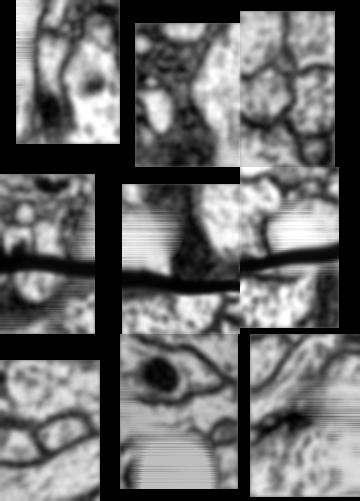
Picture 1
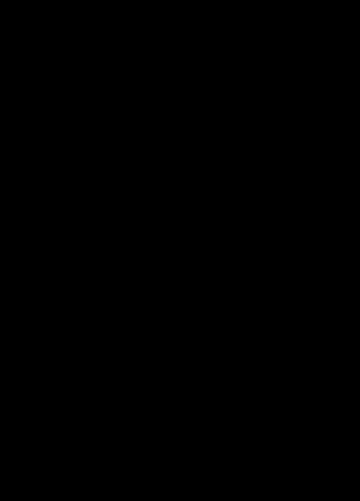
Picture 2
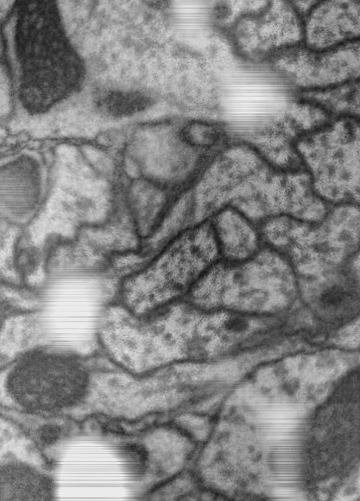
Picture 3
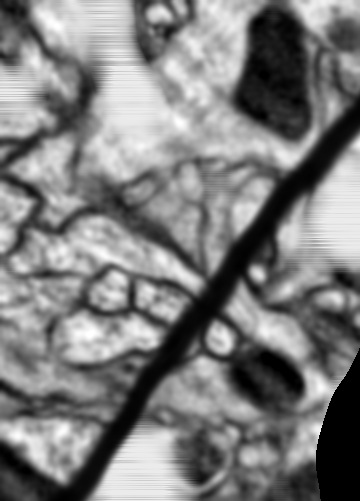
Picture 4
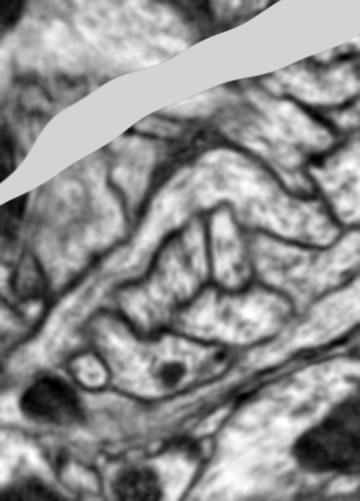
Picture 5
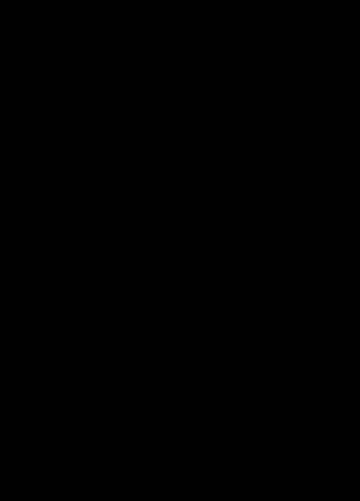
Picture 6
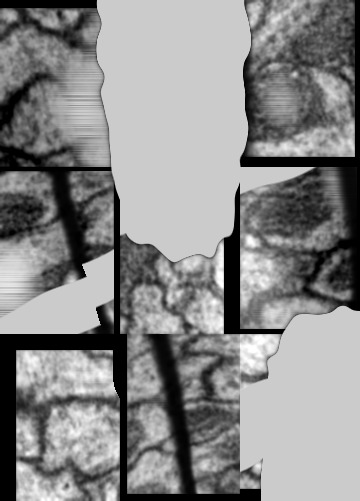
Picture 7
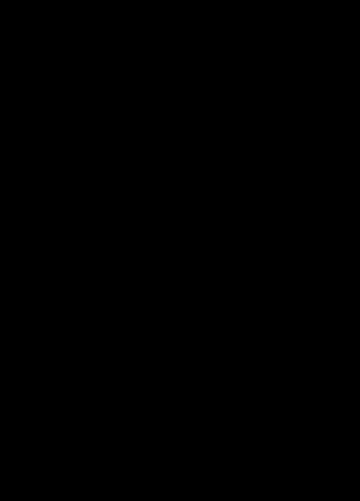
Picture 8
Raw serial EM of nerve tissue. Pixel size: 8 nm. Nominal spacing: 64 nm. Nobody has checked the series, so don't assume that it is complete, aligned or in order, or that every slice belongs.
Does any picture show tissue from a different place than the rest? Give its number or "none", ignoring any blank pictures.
7

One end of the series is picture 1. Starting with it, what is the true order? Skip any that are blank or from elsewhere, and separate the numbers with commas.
1, 5, 4, 3

